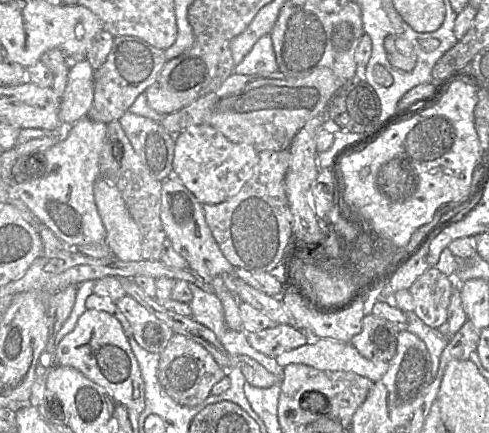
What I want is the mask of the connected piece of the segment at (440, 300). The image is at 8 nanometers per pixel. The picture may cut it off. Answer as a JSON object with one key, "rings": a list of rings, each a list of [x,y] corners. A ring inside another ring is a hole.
{"rings":[[[429,267],[409,288],[415,314],[428,326],[438,328],[447,321],[455,282],[436,267]]]}

